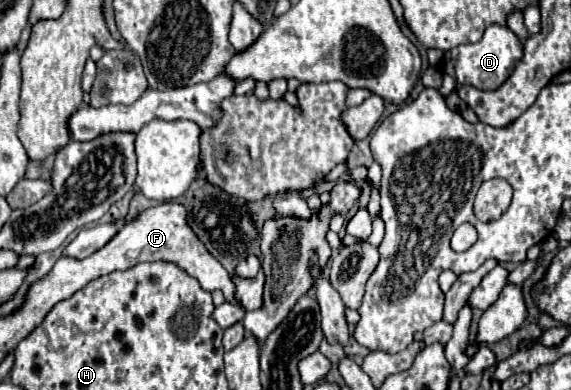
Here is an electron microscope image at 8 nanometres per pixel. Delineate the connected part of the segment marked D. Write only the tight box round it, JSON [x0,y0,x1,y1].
[440,25,522,91]

